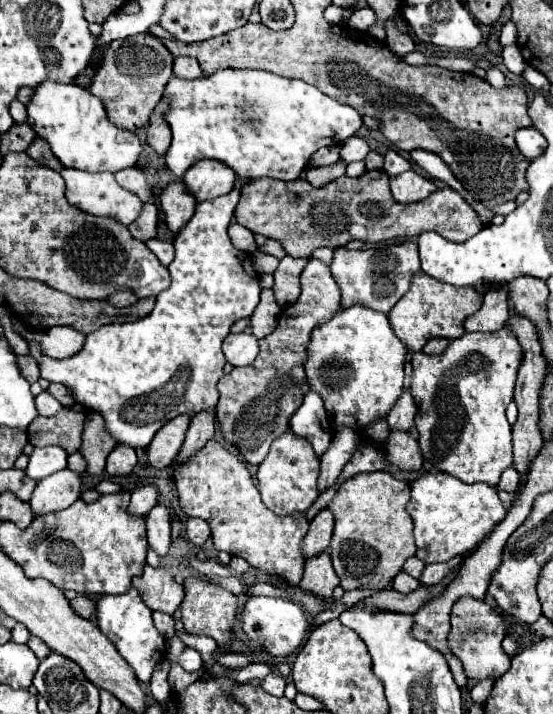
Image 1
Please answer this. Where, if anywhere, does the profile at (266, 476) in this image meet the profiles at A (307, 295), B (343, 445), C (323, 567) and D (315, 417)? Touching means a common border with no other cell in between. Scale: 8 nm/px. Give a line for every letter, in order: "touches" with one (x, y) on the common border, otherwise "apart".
A: touches (269, 448)
B: touches (317, 477)
C: apart
D: touches (305, 441)

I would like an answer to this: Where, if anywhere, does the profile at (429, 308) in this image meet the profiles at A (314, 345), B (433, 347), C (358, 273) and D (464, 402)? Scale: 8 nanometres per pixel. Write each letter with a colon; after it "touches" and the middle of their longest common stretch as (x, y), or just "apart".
A: touches (396, 335)
B: touches (434, 338)
C: touches (405, 292)
D: touches (457, 338)

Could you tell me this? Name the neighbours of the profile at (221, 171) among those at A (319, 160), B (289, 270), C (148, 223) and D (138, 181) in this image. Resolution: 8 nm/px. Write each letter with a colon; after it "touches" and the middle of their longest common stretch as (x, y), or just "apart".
A: apart
B: apart
C: apart
D: apart

